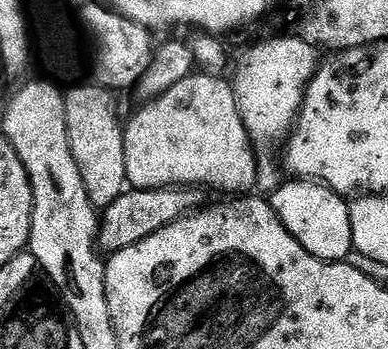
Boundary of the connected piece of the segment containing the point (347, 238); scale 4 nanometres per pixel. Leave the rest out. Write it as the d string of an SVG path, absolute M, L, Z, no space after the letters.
M289 179L269 195L269 200L282 225L315 258L341 261L351 255L354 245L350 204L340 194L310 179Z

